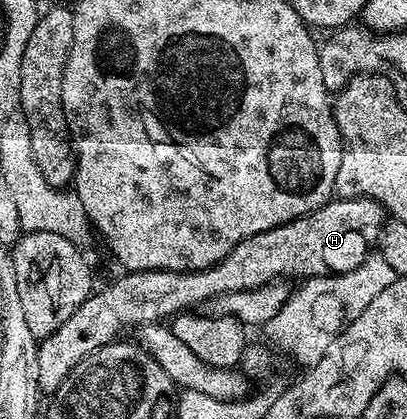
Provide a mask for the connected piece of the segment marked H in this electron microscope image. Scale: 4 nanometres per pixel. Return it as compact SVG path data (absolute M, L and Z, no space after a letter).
M367 197L331 199L327 205L321 205L308 215L236 243L224 260L207 269L195 273L127 272L122 275L126 277L116 278L107 289L91 292L90 298L67 321L60 323L52 335L38 341L38 388L43 394L53 395L84 358L110 344L121 334L118 332L129 325L162 323L193 310L193 305L213 302L215 297L225 293L272 285L286 279L282 277L307 279L352 271L360 267L379 244L383 226L384 210L380 203Z

